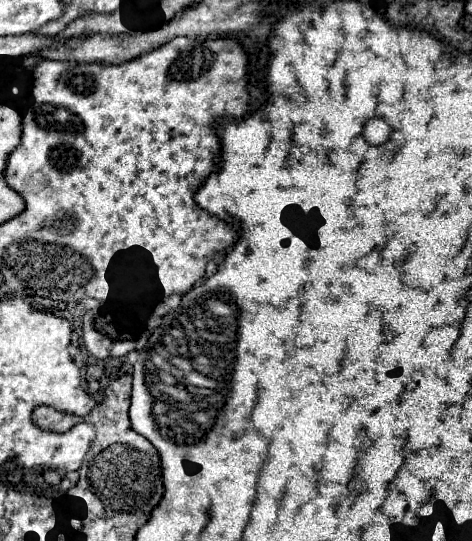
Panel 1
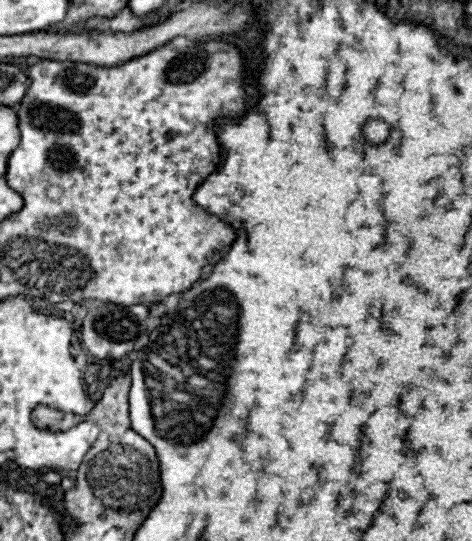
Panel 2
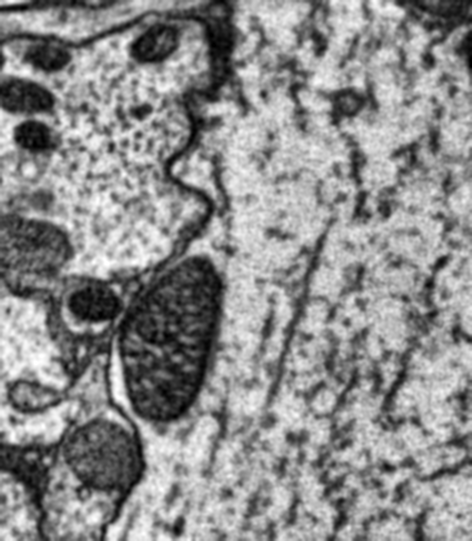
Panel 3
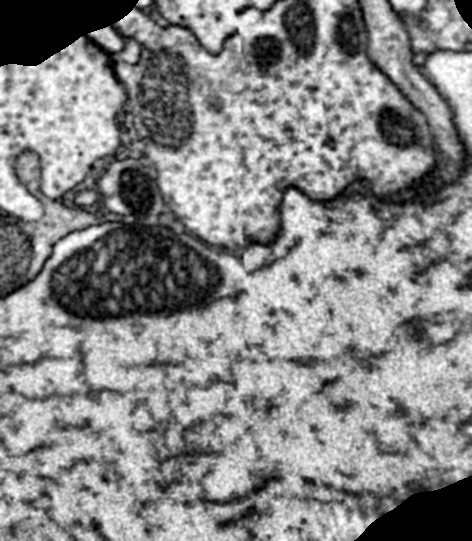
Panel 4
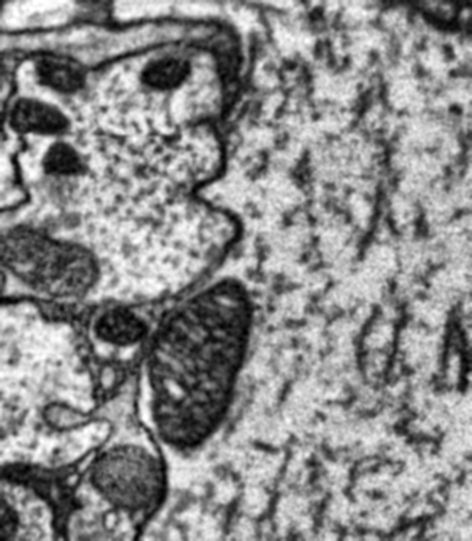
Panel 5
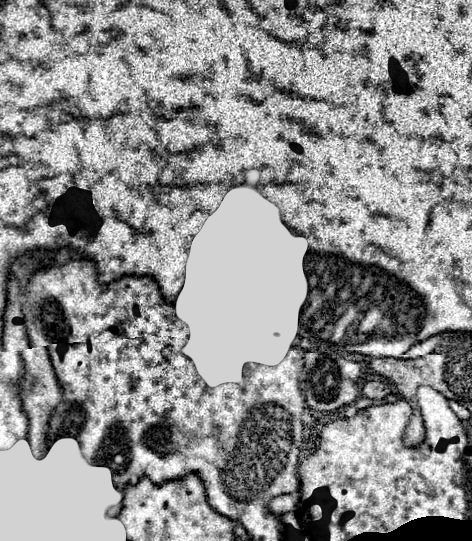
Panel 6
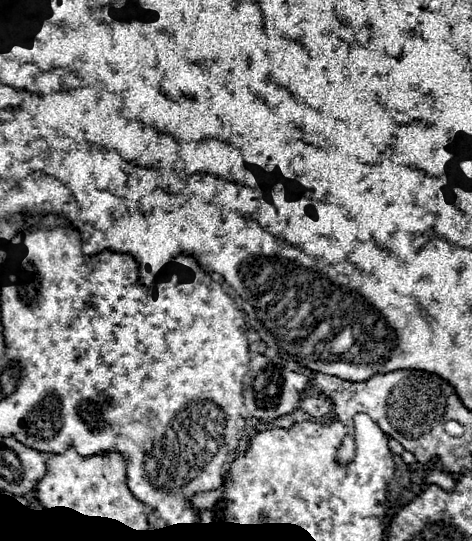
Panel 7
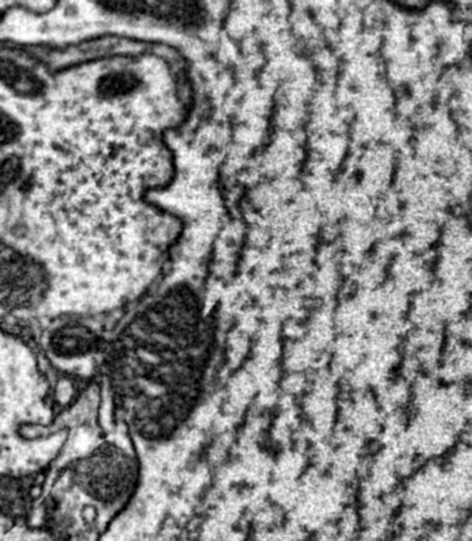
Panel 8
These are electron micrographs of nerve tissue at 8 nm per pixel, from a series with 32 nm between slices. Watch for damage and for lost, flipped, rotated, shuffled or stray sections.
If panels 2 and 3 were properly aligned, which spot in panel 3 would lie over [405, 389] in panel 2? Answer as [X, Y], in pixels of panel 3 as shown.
[384, 360]

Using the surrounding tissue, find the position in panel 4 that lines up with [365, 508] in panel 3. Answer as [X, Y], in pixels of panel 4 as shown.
[50, 520]

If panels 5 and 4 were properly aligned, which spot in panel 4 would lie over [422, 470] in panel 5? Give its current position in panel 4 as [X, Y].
[123, 523]

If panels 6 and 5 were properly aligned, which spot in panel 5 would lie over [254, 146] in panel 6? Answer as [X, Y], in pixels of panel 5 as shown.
[350, 275]

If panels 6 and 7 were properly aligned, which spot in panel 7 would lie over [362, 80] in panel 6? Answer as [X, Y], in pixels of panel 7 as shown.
[379, 104]

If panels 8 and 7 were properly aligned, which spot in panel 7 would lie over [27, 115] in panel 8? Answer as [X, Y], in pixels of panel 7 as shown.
[39, 384]

